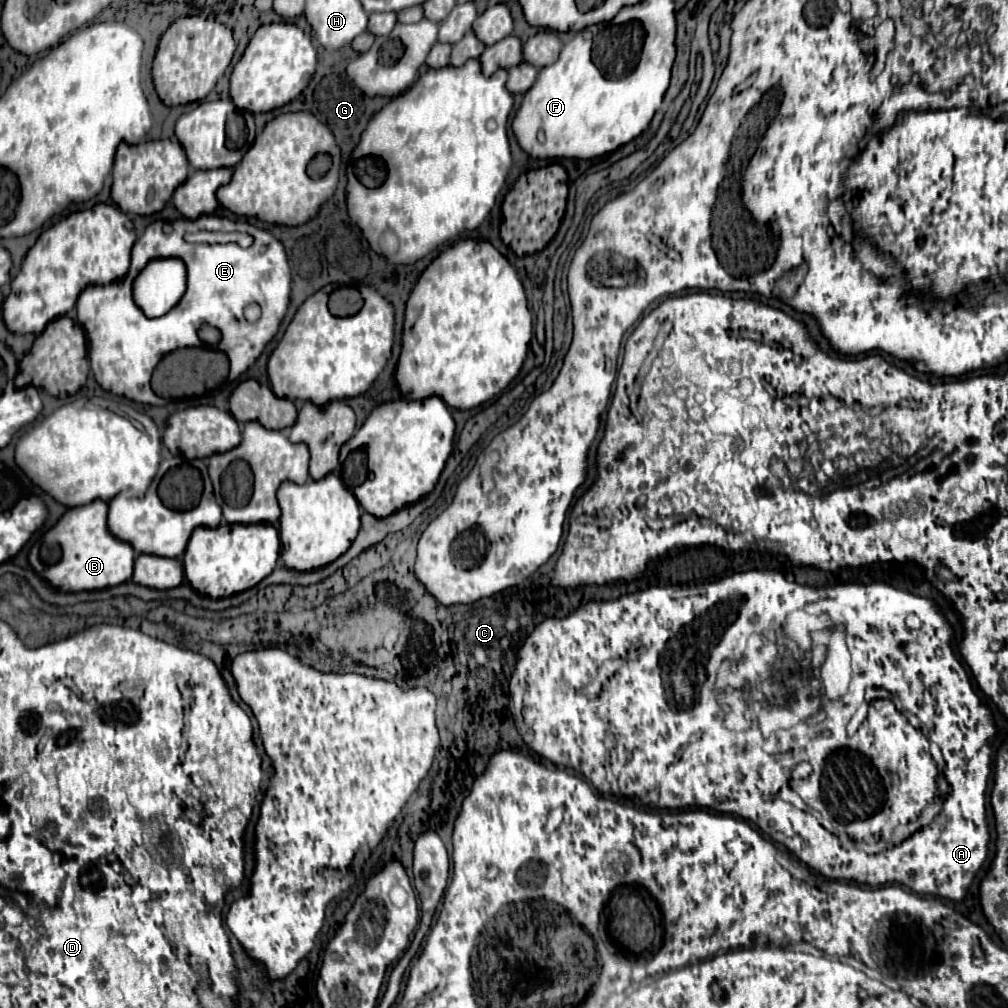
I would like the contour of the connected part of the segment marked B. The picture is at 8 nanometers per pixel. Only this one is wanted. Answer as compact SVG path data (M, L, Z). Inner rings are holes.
M93 501L89 505L67 509L63 517L47 531L47 535L47 539L41 539L31 549L29 565L49 587L59 593L101 591L107 587L117 587L133 575L135 551L129 543L123 543L109 533L105 501ZM59 549L63 549L63 557L59 557Z

